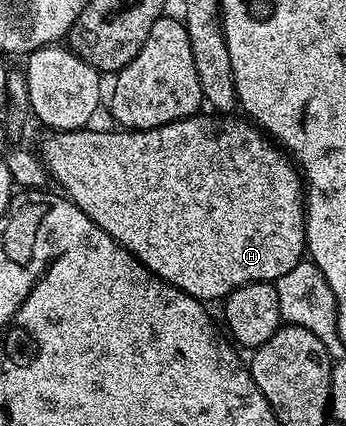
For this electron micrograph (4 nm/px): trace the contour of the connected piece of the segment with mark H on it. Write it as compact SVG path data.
M193 115L184 117L181 121L166 123L153 129L138 129L135 131L116 131L120 133L99 133L93 127L73 129L71 131L56 131L44 141L44 146L38 149L43 163L53 182L61 185L59 188L66 194L67 200L74 202L82 212L102 231L106 231L114 240L127 249L143 263L148 270L156 273L164 281L174 287L186 291L199 301L211 303L212 300L223 299L233 289L249 285L255 281L275 283L280 276L300 263L306 253L304 244L304 187L302 174L291 157L265 135L253 122L239 119L236 115Z

